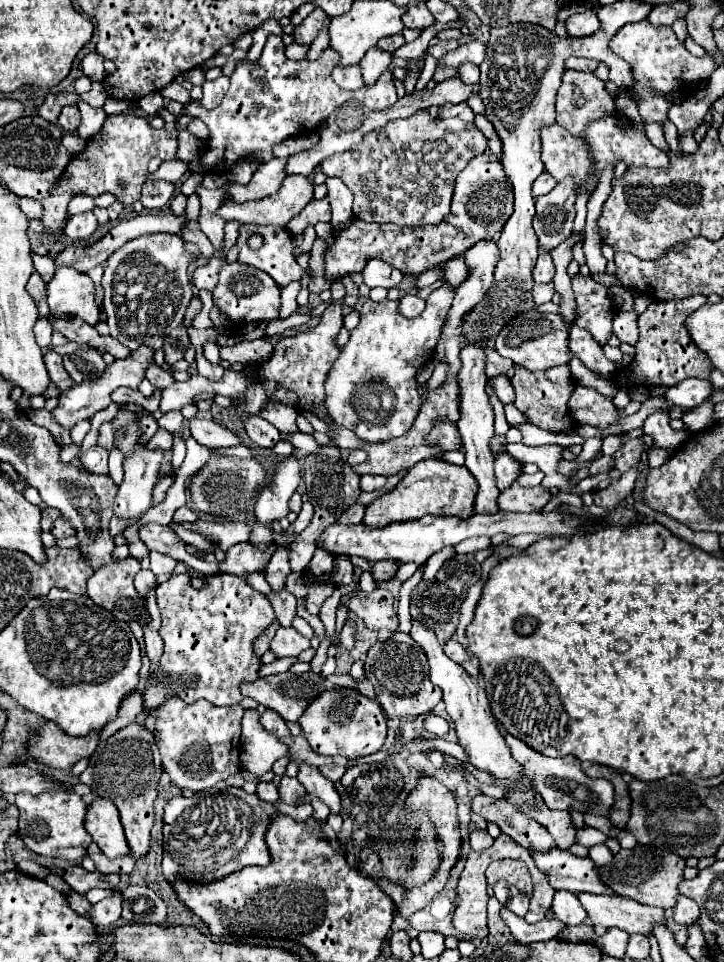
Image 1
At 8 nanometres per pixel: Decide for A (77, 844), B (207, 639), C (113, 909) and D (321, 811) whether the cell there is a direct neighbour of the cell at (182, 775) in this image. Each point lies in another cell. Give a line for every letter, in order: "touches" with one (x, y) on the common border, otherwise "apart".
A: apart
B: touches (207, 700)
C: apart
D: apart

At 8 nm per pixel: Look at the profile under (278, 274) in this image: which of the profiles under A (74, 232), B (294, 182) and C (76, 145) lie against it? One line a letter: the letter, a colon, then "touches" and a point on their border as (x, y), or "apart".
A: apart
B: touches (263, 224)
C: apart

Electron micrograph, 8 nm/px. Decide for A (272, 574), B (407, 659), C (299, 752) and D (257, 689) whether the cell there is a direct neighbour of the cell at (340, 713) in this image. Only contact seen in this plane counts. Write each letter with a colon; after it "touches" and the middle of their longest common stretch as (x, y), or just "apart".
A: apart
B: touches (380, 707)
C: touches (314, 748)
D: touches (310, 704)

